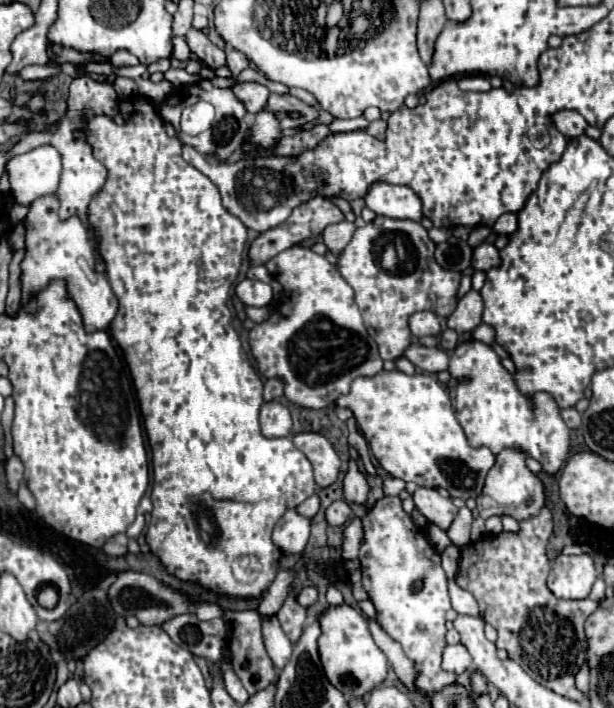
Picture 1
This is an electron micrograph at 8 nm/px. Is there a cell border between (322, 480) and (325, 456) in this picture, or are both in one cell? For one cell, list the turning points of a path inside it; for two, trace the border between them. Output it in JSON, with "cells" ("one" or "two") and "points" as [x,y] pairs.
{"cells":"one","points":[[326,469]]}

